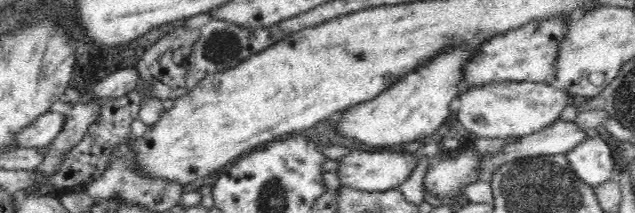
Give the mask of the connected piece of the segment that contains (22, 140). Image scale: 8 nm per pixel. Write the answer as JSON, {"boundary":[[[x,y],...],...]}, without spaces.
{"boundary":[[[48,111],[29,126],[23,127],[16,135],[17,148],[43,148],[52,145],[52,141],[60,135],[66,117],[62,113]]]}

